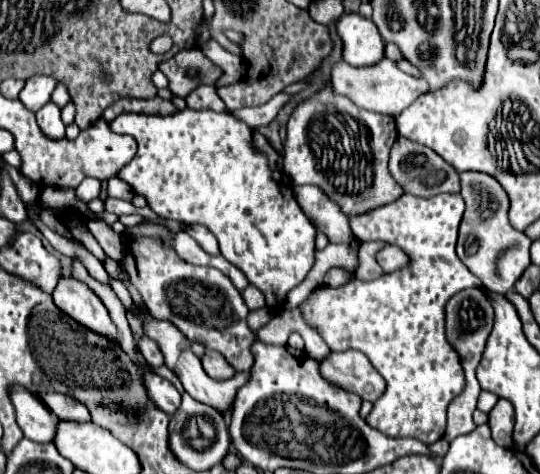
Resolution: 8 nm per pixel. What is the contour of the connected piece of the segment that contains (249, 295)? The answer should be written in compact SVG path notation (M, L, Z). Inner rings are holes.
M250 284L242 291L242 299L244 299L244 303L248 305L250 311L259 309L259 306L263 306L261 304L266 303L264 301L264 294L254 285Z

